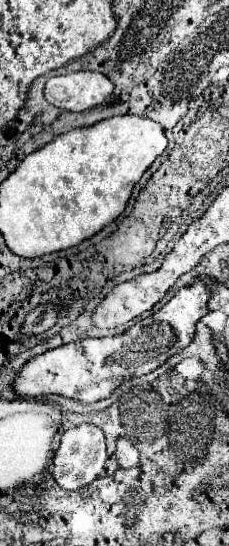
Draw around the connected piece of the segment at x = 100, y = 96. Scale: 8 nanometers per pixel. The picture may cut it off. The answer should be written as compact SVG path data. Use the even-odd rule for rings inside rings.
M78 71L50 77L46 81L44 97L50 105L62 111L82 113L102 105L112 95L112 91L114 85L106 75L94 71Z

